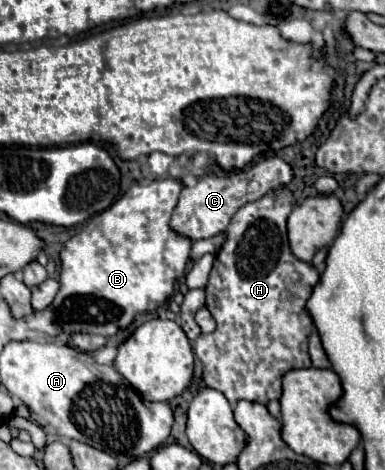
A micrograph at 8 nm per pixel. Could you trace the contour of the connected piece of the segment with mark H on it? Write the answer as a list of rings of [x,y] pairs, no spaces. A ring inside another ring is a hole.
[[[286,187],[266,193],[262,199],[240,207],[226,229],[226,243],[216,253],[210,279],[204,287],[206,307],[216,319],[216,329],[212,333],[202,333],[194,341],[194,353],[202,361],[202,379],[210,389],[224,393],[224,397],[234,407],[236,401],[246,399],[266,405],[278,399],[282,393],[282,377],[290,369],[310,367],[308,355],[308,335],[314,329],[312,317],[306,311],[306,301],[316,287],[320,273],[300,259],[296,259],[288,247],[286,219],[292,211],[292,193]]]

